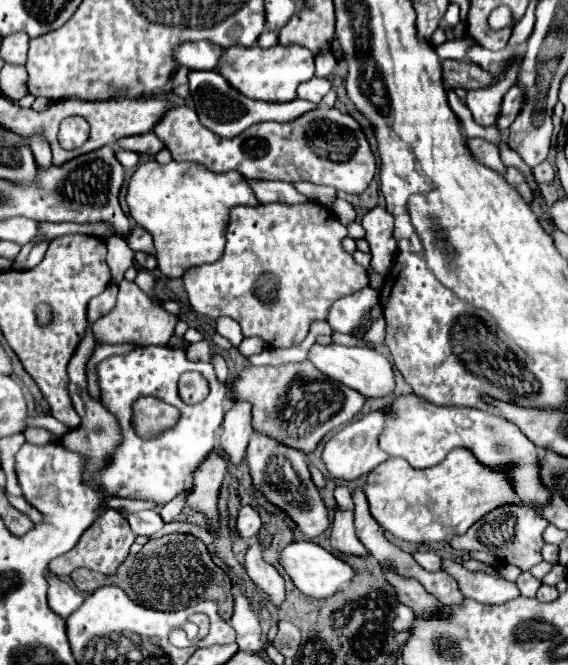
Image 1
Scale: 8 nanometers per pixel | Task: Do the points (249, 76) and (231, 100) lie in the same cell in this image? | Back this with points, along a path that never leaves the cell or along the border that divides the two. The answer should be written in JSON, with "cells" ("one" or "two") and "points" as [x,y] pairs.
{"cells":"two","points":[[218,73],[225,78],[225,83],[228,83],[229,87],[234,88],[241,95],[247,96],[252,100],[265,102]]}

